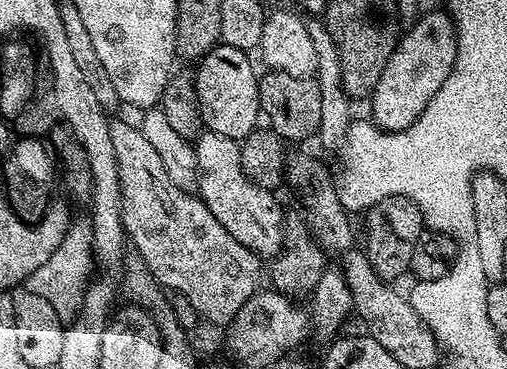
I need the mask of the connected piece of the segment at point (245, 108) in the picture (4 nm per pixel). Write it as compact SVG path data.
M223 43L215 45L207 55L200 58L194 69L198 103L202 111L205 130L226 135L241 142L258 128L261 120L260 83L258 72L245 50Z

